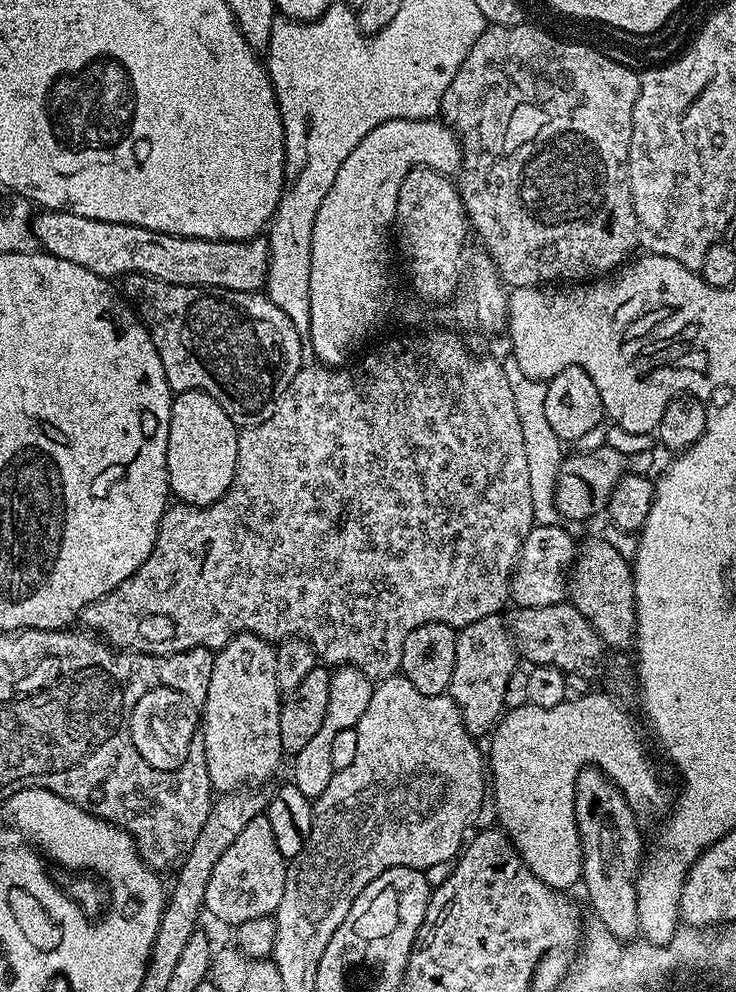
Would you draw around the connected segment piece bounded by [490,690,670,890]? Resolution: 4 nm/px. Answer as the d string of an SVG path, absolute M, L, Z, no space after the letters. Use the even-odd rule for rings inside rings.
M589 690L582 696L565 698L558 706L543 708L526 703L521 708L507 709L500 717L500 723L491 733L492 756L490 752L490 796L496 799L496 816L499 827L512 840L518 854L530 866L530 870L546 886L557 890L570 890L581 883L582 846L578 834L578 822L574 814L576 779L589 766L595 766L606 773L620 787L637 817L652 816L659 808L667 809L670 804L668 792L660 785L652 760L644 749L644 740L636 729L629 713L618 702L614 702L602 690Z

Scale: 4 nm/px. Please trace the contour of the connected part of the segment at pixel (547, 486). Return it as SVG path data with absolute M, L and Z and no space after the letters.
M509 359L504 364L504 373L514 394L514 407L518 410L518 422L522 425L522 443L526 445L526 466L530 466L530 498L532 499L532 519L536 524L560 524L562 517L556 505L556 473L562 463L560 448L562 441L546 419L547 383L522 374L522 366Z

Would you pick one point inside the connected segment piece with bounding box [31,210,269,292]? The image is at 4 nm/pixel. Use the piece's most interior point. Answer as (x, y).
(108, 249)

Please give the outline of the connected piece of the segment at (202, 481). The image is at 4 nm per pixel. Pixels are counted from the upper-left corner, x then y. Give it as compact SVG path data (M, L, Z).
M200 388L173 395L166 446L168 487L179 503L205 508L230 486L238 458L238 429L226 410Z

